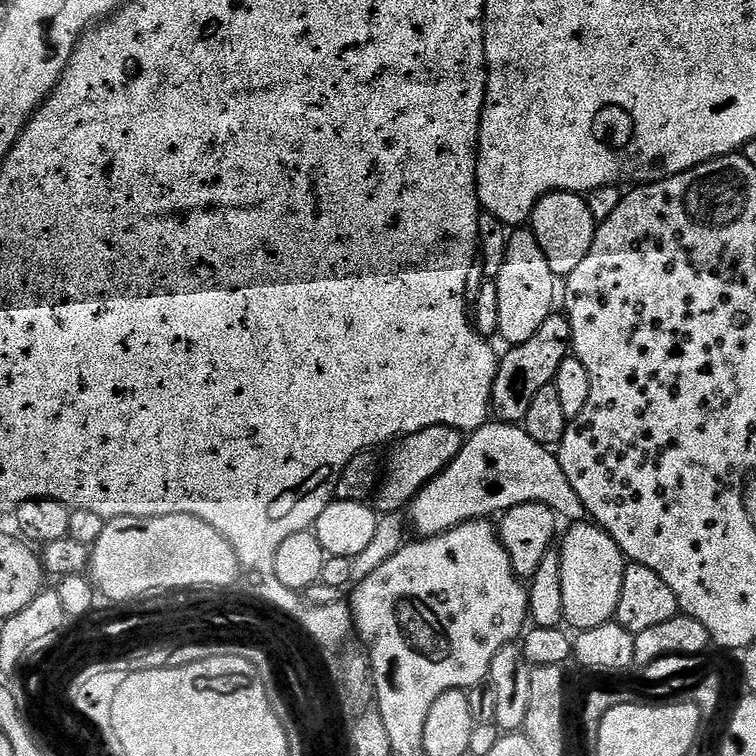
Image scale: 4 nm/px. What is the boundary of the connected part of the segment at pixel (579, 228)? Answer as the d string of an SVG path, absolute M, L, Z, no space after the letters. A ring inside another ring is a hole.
M579 192L546 194L538 206L534 206L530 221L530 231L538 238L538 246L542 246L542 254L546 254L546 263L558 278L566 278L578 270L582 258L590 254L590 246L594 246L597 227L587 199Z

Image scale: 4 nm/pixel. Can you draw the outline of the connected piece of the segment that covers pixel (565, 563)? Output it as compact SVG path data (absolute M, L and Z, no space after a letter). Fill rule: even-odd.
M595 522L573 523L568 529L558 544L564 624L569 629L585 632L615 617L618 597L622 595L626 557L614 538Z

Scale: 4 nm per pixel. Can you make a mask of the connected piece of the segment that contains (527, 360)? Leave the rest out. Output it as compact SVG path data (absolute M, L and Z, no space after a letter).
M556 310L546 322L542 322L538 334L530 342L522 342L507 349L508 353L499 357L500 369L496 372L492 387L491 415L497 421L508 424L523 425L530 410L530 402L538 395L542 386L553 383L558 374L558 366L570 355L572 331L567 315Z

